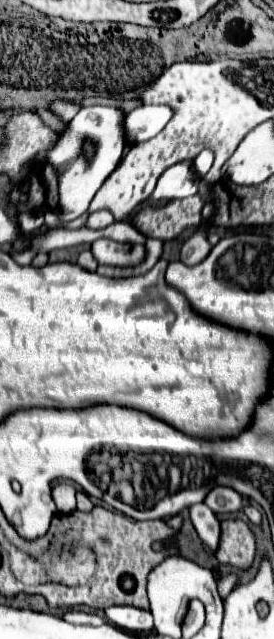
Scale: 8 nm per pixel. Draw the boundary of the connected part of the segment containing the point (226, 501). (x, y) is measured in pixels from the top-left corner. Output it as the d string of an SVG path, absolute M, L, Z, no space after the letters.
M213 487L207 497L205 497L207 507L211 507L211 511L215 513L231 513L231 511L239 511L241 503L235 503L235 491L231 487Z

